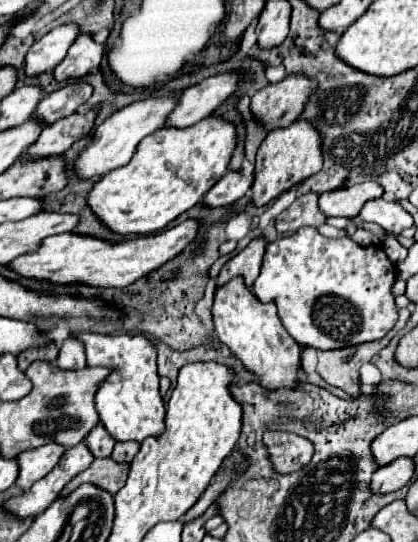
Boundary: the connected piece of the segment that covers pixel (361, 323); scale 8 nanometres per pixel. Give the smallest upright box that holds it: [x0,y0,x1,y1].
[252,227,398,351]

